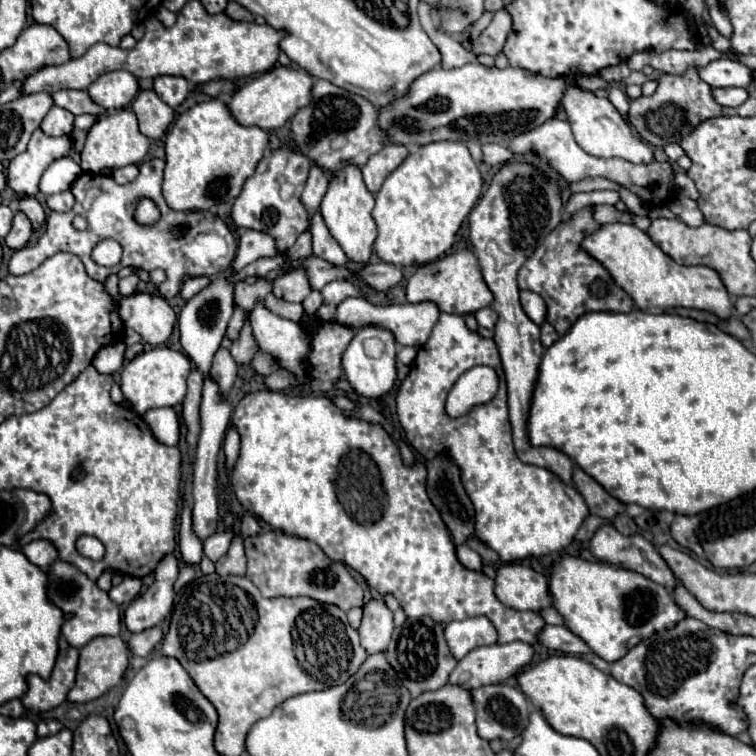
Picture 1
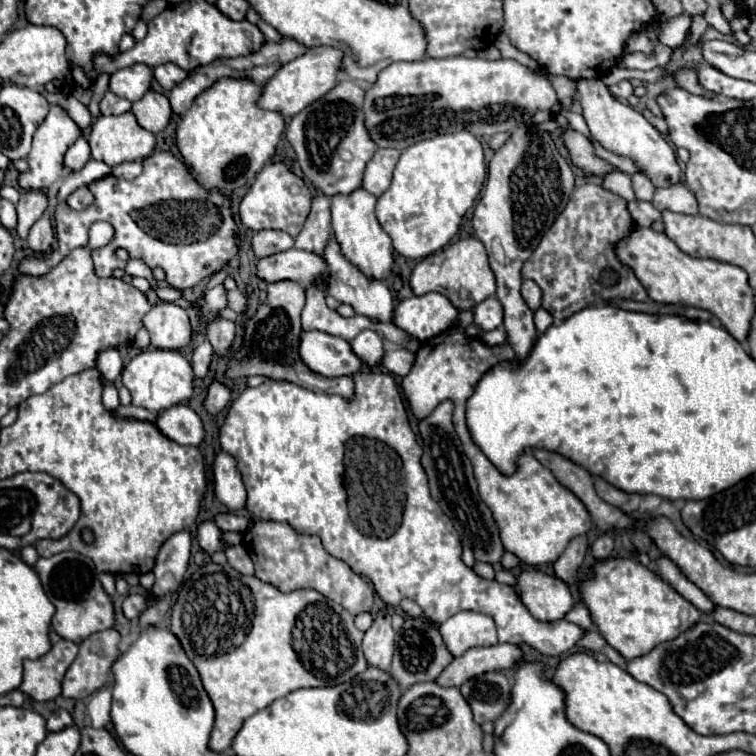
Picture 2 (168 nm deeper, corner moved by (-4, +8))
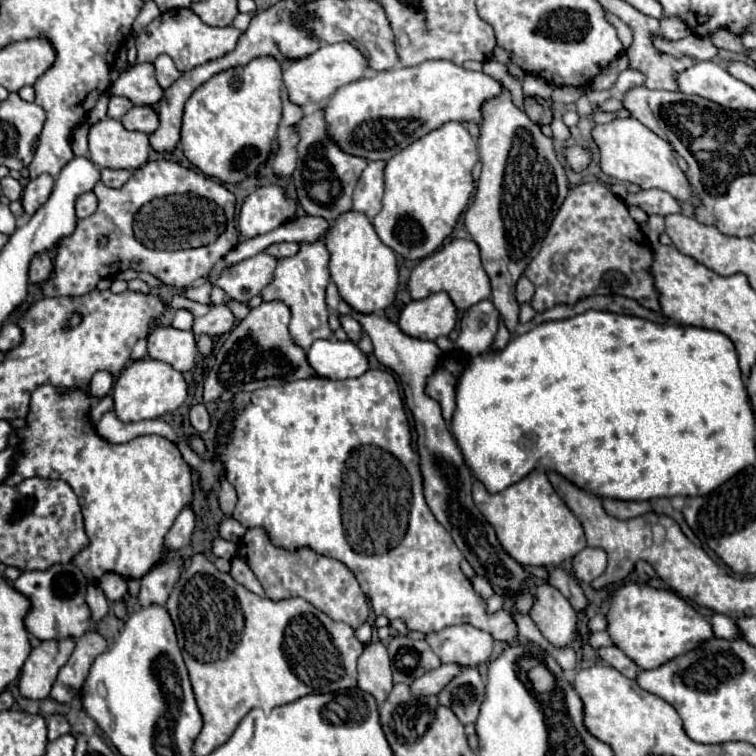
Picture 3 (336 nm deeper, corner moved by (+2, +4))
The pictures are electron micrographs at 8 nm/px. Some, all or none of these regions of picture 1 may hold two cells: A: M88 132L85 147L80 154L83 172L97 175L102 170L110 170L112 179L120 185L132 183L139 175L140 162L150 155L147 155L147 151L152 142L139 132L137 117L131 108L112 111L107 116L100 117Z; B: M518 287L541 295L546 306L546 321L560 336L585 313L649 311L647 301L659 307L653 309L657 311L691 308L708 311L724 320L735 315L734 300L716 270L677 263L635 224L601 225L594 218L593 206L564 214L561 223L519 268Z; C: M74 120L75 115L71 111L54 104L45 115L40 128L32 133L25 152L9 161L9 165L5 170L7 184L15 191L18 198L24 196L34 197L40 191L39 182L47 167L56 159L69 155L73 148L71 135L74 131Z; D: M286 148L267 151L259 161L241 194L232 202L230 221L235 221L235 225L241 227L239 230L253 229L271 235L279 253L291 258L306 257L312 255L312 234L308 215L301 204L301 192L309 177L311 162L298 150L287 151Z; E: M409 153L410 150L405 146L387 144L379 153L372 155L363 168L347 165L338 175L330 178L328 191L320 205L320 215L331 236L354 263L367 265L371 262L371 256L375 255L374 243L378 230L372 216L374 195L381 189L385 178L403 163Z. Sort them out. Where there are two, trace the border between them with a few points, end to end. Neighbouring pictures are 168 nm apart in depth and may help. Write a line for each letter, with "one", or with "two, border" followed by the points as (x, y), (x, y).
A: two, border (138, 165), (134, 163), (126, 164), (111, 171)
B: two, border (601, 225), (589, 234), (581, 245), (606, 268), (612, 278), (632, 298), (636, 309)
C: two, border (40, 127), (49, 135), (66, 134), (70, 136)
D: two, border (308, 226), (296, 238), (286, 253)
E: two, border (361, 168), (360, 172), (364, 185), (373, 196)

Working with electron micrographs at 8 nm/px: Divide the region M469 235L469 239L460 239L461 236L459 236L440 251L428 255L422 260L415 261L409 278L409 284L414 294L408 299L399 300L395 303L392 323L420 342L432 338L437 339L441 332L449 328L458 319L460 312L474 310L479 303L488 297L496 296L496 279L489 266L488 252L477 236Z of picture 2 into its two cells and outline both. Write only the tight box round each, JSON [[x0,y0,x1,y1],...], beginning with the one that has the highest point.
[[409,235,496,313],[392,292,459,342]]

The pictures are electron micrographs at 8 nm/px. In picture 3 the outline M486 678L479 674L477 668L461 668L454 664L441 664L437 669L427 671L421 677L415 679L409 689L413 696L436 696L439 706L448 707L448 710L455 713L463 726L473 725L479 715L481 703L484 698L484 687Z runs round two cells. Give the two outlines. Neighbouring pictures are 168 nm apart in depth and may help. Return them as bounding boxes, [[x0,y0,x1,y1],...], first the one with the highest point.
[[409,664,461,697],[436,668,486,726]]

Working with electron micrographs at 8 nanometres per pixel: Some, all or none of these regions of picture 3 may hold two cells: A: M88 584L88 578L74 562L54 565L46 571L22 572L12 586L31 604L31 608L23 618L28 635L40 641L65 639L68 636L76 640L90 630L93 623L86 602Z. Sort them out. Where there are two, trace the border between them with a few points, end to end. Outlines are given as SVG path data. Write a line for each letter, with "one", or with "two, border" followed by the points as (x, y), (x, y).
A: one

